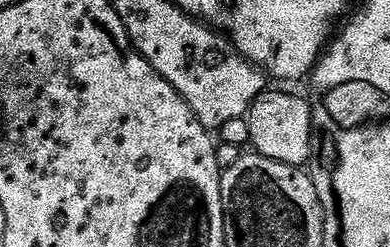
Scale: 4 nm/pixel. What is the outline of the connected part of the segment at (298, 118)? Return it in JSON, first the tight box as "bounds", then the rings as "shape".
{"bounds":[245,91,317,168],"shape":[[[263,91],[245,117],[249,122],[250,147],[254,155],[294,168],[310,165],[313,160],[313,145],[317,140],[315,123],[311,117],[312,107],[310,99],[302,100],[291,92]]]}

